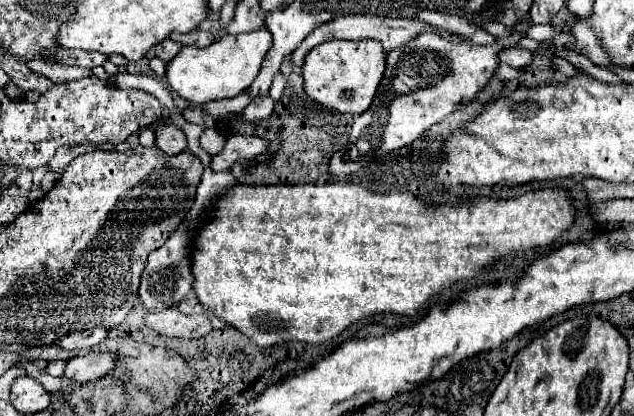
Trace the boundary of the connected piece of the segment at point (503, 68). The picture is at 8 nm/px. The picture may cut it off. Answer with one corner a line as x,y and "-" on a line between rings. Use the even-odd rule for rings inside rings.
499,64
497,70
495,70
495,76
497,76
499,80
513,80
513,78
517,78
519,74
521,74
521,70
515,70
515,68
507,66
507,64

